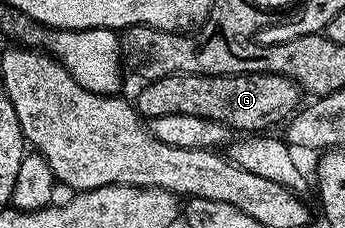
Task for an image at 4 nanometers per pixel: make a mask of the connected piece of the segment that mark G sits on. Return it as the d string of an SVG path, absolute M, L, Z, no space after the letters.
M184 72L177 76L165 76L159 80L151 80L141 85L138 92L136 107L139 116L163 116L164 114L196 114L196 118L212 118L216 122L228 125L232 130L239 128L242 134L262 134L273 124L281 125L299 111L298 96L300 89L296 82L271 72L244 72L241 74L219 74L216 76L201 76L195 72Z

